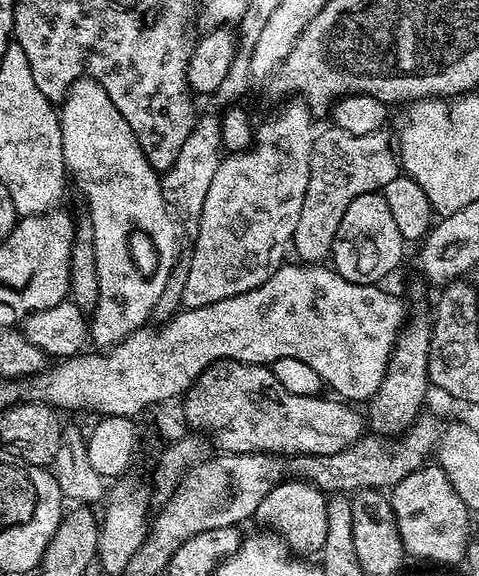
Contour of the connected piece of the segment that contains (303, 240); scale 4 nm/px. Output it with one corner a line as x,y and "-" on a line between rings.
328,126
328,129
324,133
317,135
312,141
312,153
310,154
310,182
306,182
306,198
302,198
302,214
298,214
298,226
294,230
292,235
292,242
290,245
291,251
296,252
295,259
297,261
303,262
308,266
316,266
321,262
327,261
329,259
330,253
332,251
332,243
334,238
338,234
338,222
342,222
342,214
346,214
346,206
350,206
350,202
354,198
362,198
362,194
370,194
371,192
380,192
386,186
386,182
394,182
394,178
401,175
402,169
400,167
400,158
397,149
391,148
388,145
388,140
384,137
385,133
383,131
375,132
374,134
366,134
365,136
355,136
350,134
346,130
337,128
335,126

